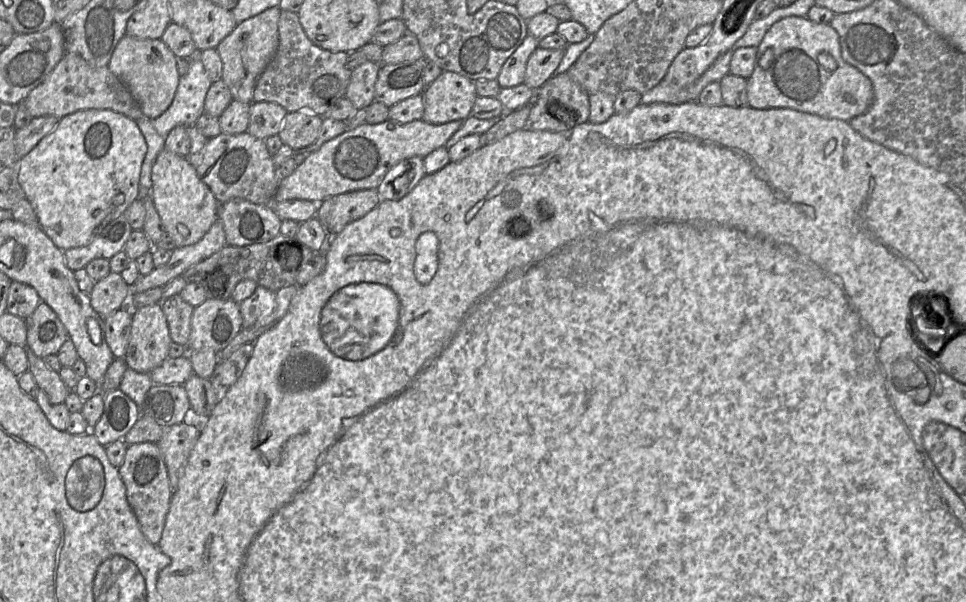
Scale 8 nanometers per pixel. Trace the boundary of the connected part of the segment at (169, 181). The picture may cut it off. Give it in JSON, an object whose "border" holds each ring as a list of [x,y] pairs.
{"border":[[[163,149],[152,167],[151,197],[161,223],[176,248],[189,246],[202,239],[218,219],[220,203],[209,187],[200,179],[196,168],[187,158]]]}

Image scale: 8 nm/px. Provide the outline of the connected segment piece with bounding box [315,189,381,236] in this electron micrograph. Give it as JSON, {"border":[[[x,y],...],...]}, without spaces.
{"border":[[[377,189],[345,192],[318,203],[316,218],[330,236],[341,232],[349,223],[365,216],[381,201]]]}

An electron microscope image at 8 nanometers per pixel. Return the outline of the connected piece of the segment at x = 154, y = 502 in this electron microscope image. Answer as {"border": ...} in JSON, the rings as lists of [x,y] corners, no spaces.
{"border":[[[157,443],[127,446],[123,464],[118,468],[126,488],[126,498],[146,539],[158,546],[172,498],[168,470]]]}

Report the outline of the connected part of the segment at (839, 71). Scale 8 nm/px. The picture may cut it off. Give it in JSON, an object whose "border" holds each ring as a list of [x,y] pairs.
{"border":[[[789,16],[770,27],[757,47],[754,71],[747,79],[747,105],[757,109],[793,109],[848,122],[864,114],[873,98],[871,80],[842,58],[837,31],[829,23],[815,23],[806,16]]]}

